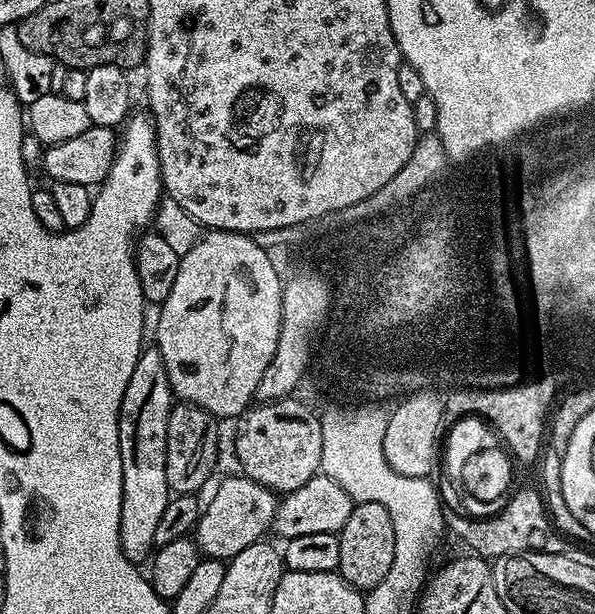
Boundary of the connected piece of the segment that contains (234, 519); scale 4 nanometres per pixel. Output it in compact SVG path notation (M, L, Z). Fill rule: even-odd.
M242 475L227 477L219 485L215 498L206 502L199 514L199 522L193 530L195 546L204 558L218 558L226 563L236 557L245 547L264 540L275 524L277 494L261 483Z

